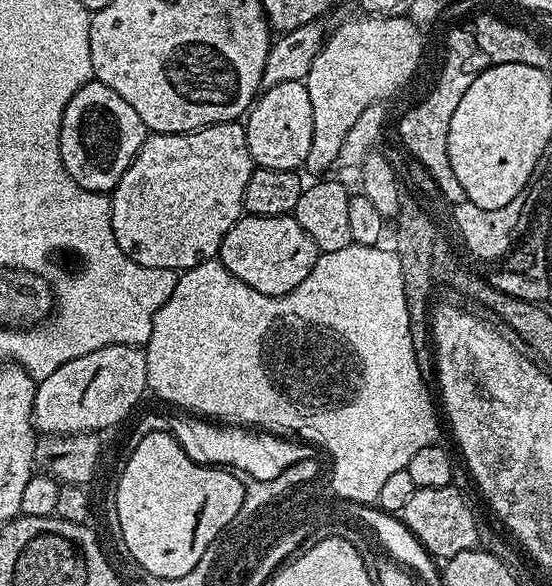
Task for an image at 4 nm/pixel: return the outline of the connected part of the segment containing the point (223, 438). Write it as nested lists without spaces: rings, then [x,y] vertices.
[[[174,416],[168,422],[169,429],[176,436],[180,436],[183,447],[191,448],[193,454],[200,454],[206,462],[220,463],[234,462],[240,469],[250,470],[251,474],[258,474],[259,481],[266,482],[278,476],[282,466],[298,461],[302,454],[309,451],[298,446],[290,446],[286,442],[278,442],[275,434],[259,430],[249,430],[238,426],[219,426],[202,418],[192,416]]]

